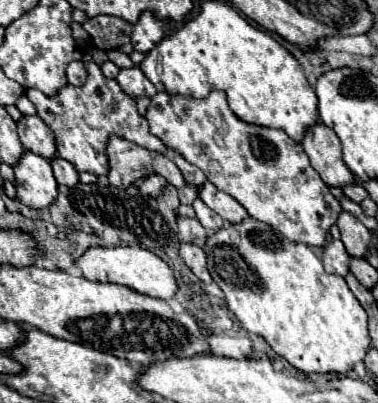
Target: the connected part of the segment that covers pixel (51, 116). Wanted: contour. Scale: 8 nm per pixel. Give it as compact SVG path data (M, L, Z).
M83 50L83 62L89 70L87 82L83 86L67 84L65 88L61 88L61 92L57 96L45 96L39 90L27 90L27 98L37 108L37 116L43 118L43 122L55 134L57 154L61 158L69 160L79 172L107 174L105 146L107 146L107 138L111 134L119 134L121 138L131 140L149 150L167 152L165 144L159 138L149 134L147 118L143 114L139 114L135 98L127 96L127 92L123 92L123 88L119 88L117 80L103 78L101 68L91 60L89 50Z

